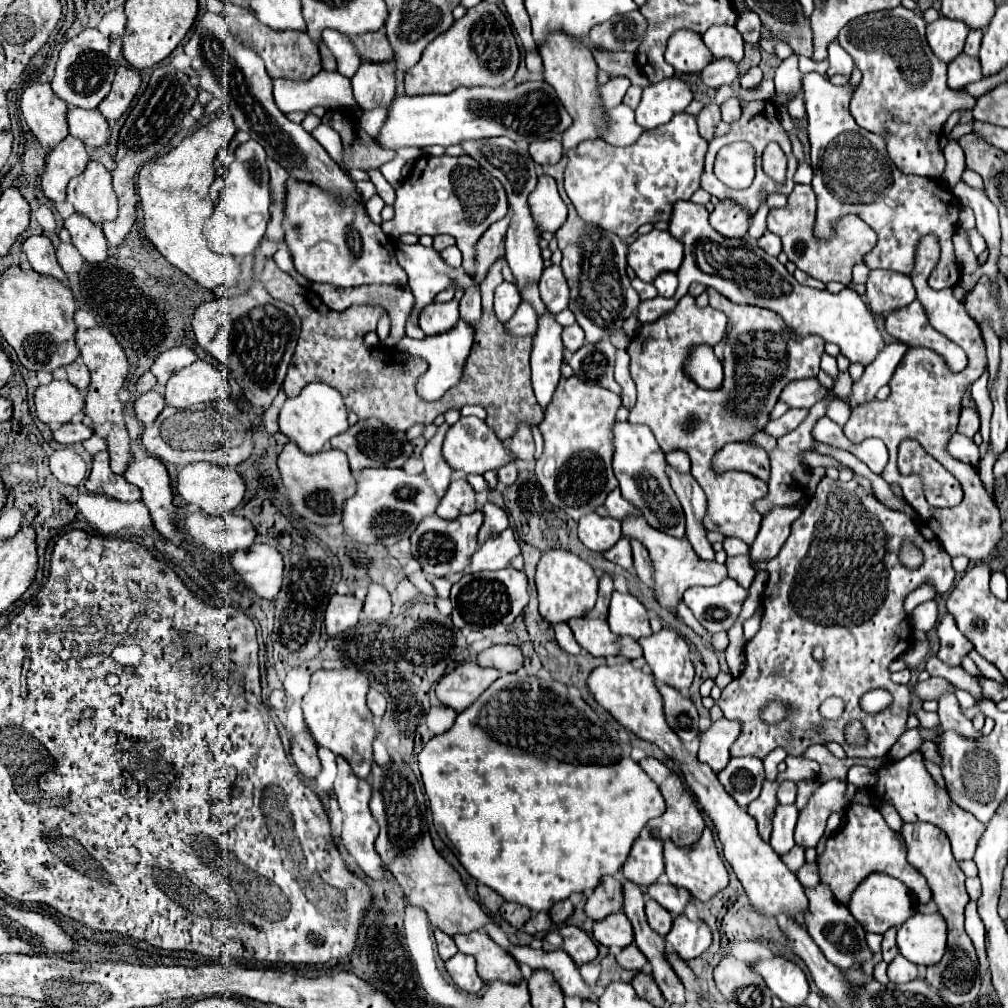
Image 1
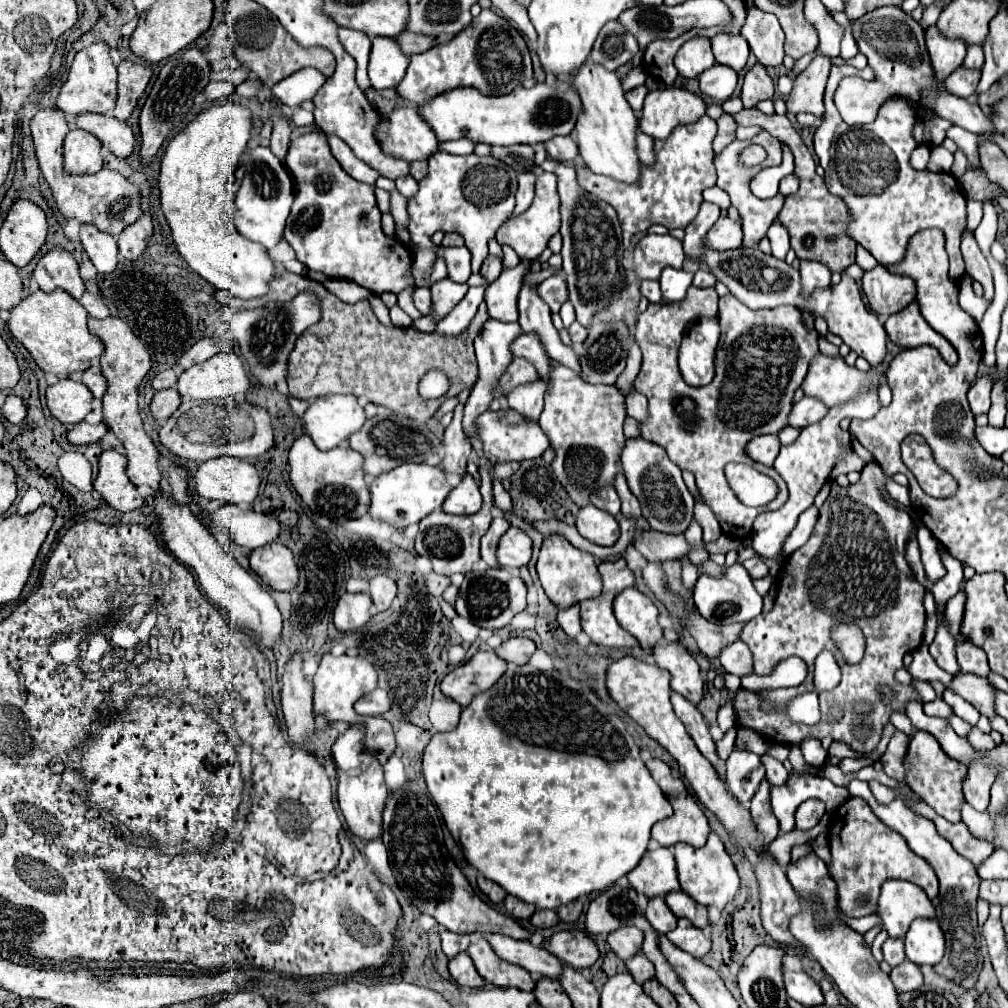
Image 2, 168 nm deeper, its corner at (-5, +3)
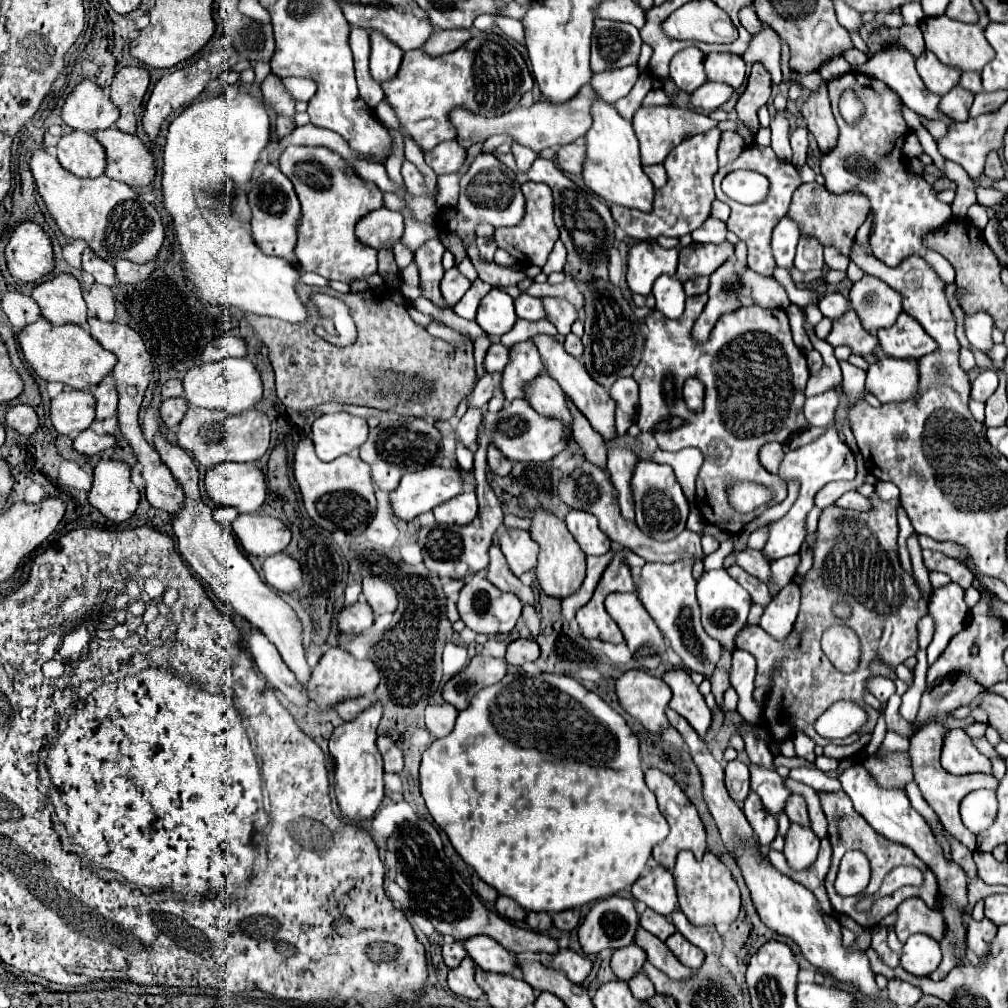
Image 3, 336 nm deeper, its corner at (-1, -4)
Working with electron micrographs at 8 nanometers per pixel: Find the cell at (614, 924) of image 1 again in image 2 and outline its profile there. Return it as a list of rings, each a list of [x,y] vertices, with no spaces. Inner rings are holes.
[[[631,926],[631,928],[619,928],[619,932],[609,932],[607,942],[609,942],[611,950],[621,960],[629,960],[631,956],[635,956],[641,950],[643,932],[639,928],[635,928],[635,926]]]

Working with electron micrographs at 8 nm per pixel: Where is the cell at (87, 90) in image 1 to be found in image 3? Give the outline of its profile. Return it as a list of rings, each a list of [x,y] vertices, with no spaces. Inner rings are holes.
[[[81,81],[65,101],[63,121],[79,131],[95,133],[109,129],[119,119],[119,109],[105,97],[105,91],[93,81]]]

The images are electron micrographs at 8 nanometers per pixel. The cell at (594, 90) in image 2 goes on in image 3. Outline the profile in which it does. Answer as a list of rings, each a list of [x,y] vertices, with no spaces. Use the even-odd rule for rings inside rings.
[[[597,101],[591,109],[593,127],[587,133],[587,161],[583,169],[585,185],[603,197],[609,205],[623,205],[627,209],[651,211],[655,187],[643,173],[639,159],[639,143],[631,121],[623,119],[611,103]]]

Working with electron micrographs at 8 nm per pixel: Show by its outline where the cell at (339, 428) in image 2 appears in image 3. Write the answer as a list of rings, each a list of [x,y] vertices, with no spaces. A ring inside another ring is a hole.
[[[351,413],[321,415],[311,427],[311,439],[321,461],[333,461],[339,455],[357,451],[367,441],[367,435],[367,421]]]

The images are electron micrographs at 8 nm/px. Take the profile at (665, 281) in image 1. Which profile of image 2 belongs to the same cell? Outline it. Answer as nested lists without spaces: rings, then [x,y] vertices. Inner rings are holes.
[[[667,266],[667,268],[661,272],[661,278],[659,278],[663,298],[669,300],[669,302],[679,302],[679,300],[683,300],[687,288],[691,286],[691,280],[693,280],[693,274],[691,274],[691,272],[687,272],[687,270],[677,270],[677,268]]]

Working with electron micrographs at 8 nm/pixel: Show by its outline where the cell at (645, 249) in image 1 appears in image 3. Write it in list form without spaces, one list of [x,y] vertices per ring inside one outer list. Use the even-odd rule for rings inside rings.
[[[637,243],[627,259],[627,285],[633,293],[649,295],[659,275],[675,275],[677,249],[663,249],[657,243]]]

